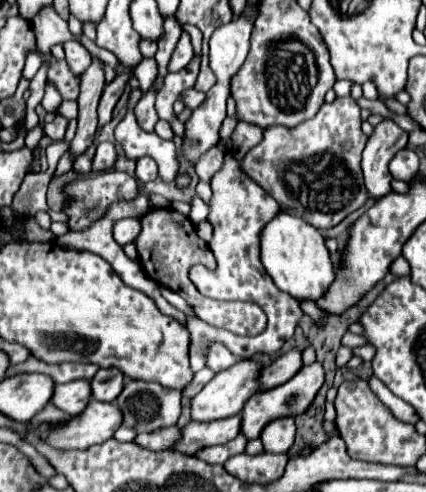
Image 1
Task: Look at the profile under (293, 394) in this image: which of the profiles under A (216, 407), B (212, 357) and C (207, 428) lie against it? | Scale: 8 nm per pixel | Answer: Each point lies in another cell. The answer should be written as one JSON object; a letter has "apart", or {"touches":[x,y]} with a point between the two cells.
{"A":{"touches":[246,401]},"B":"apart","C":{"touches":[241,422]}}

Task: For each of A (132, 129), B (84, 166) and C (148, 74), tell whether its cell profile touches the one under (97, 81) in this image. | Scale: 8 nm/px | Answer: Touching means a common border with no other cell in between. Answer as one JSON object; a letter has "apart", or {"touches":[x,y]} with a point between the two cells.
{"A":"apart","B":{"touches":[84,150]},"C":"apart"}

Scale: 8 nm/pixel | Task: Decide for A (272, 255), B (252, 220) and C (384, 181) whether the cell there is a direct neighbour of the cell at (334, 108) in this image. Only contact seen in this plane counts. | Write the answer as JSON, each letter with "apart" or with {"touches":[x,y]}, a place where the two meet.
{"A":{"touches":[304,221]},"B":{"touches":[260,186]},"C":{"touches":[361,168]}}

